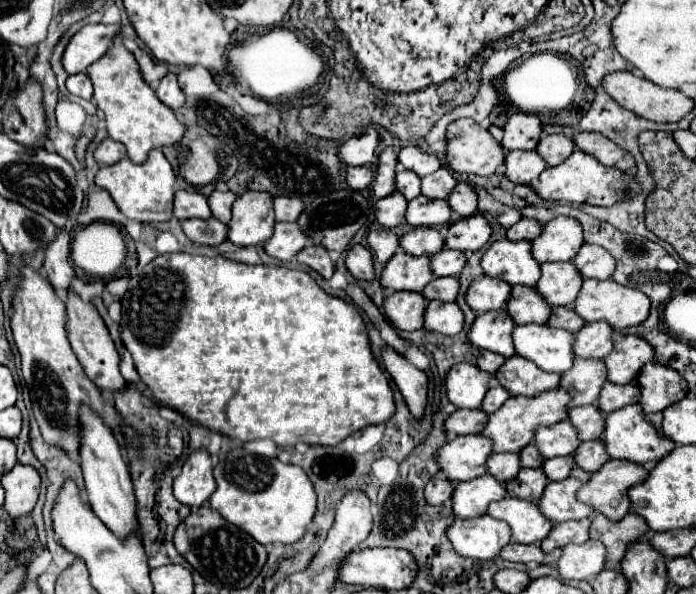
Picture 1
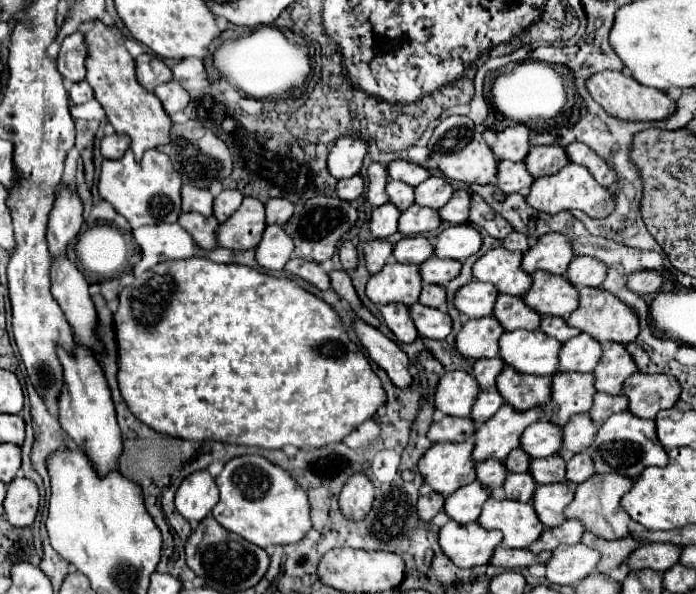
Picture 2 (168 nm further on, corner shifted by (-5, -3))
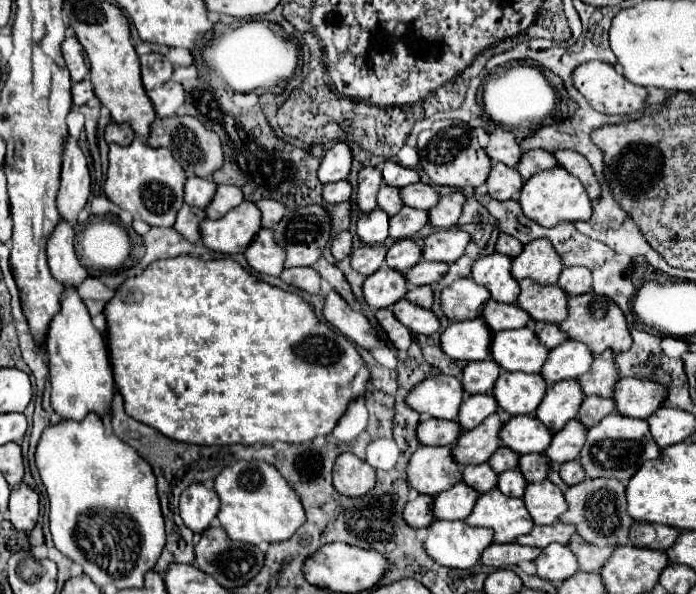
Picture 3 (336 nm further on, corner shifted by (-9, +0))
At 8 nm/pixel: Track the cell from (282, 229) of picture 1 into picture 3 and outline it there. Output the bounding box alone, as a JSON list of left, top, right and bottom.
[245,230,285,276]

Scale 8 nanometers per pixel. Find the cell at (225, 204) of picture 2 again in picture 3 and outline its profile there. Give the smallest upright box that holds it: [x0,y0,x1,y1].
[205,184,243,218]

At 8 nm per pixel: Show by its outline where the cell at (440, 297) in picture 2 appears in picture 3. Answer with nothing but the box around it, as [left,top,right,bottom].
[405,286,433,308]

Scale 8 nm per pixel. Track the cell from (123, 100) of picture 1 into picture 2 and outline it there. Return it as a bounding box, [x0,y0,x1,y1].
[85,21,173,161]

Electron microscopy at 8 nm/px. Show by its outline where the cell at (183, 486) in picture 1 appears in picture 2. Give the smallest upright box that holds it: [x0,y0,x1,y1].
[175,471,219,525]

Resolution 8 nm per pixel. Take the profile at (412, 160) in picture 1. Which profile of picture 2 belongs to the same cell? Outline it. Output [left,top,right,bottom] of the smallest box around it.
[387,159,431,187]

